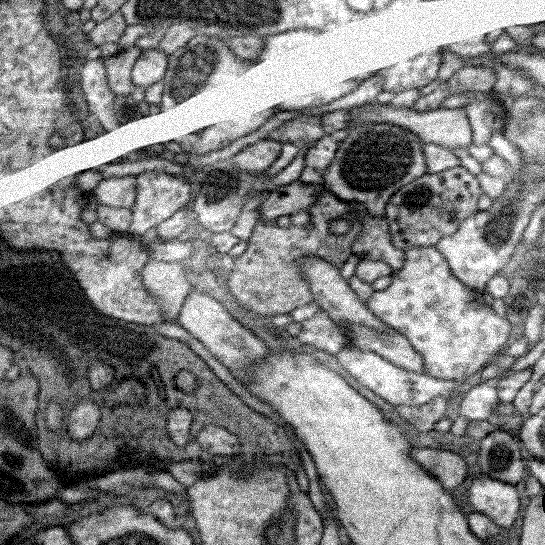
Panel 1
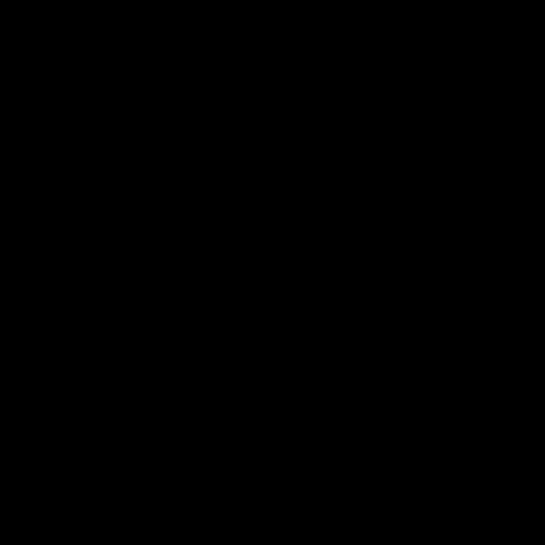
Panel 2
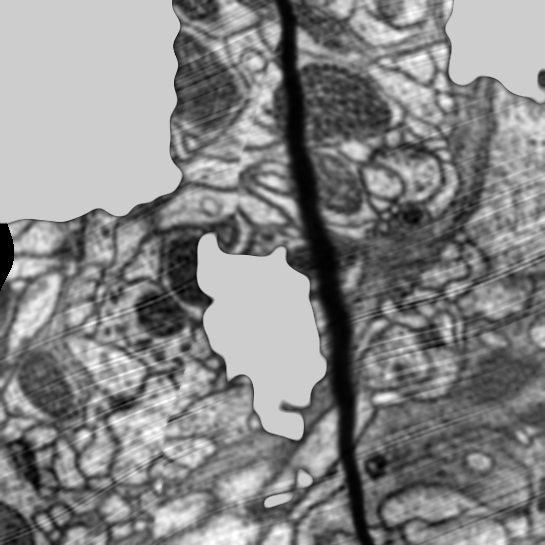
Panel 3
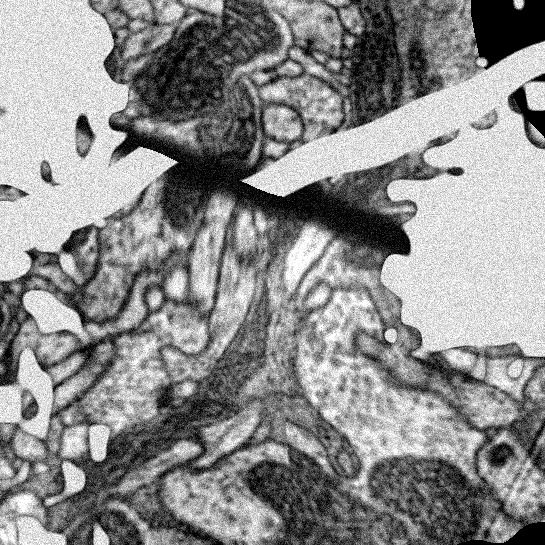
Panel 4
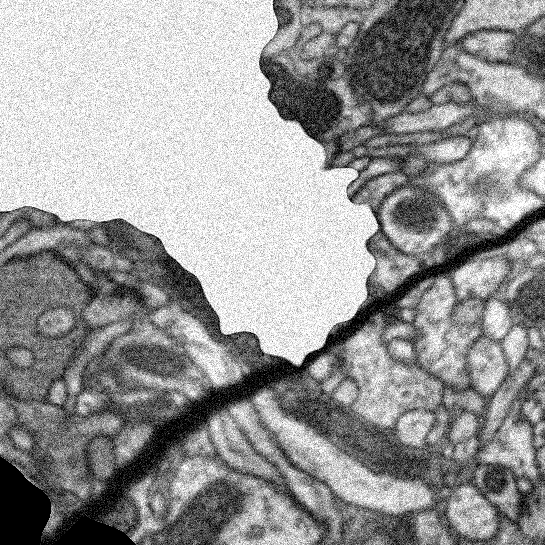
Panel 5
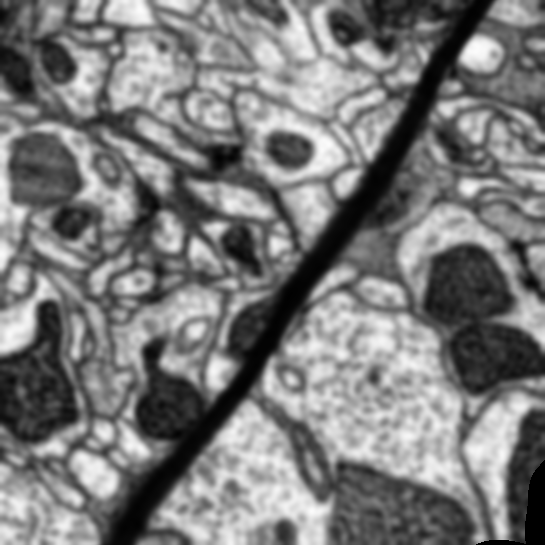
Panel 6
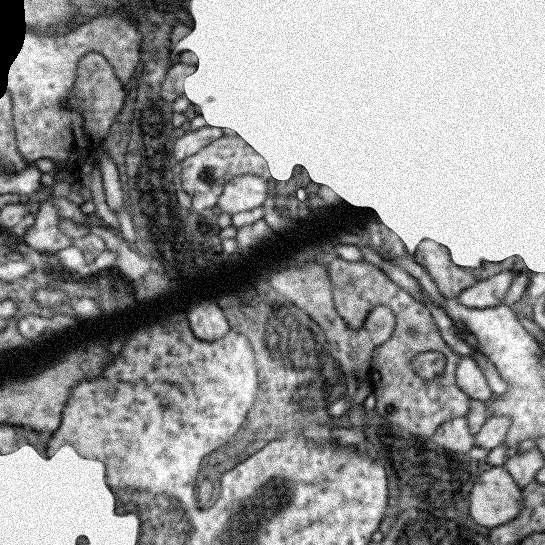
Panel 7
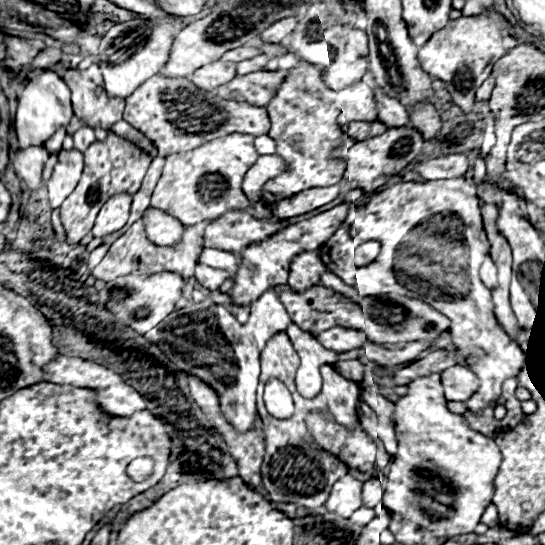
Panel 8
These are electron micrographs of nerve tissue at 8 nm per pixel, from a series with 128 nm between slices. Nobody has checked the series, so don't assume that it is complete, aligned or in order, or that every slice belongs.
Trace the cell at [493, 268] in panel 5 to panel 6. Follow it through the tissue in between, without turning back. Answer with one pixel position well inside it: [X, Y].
[134, 284]

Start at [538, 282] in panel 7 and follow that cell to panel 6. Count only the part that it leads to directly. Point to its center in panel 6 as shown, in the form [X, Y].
[33, 394]

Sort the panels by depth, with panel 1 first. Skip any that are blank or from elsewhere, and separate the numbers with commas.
1, 3, 5, 4, 7, 8, 6

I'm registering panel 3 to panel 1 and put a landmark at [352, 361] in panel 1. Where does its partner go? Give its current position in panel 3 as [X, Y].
[237, 427]

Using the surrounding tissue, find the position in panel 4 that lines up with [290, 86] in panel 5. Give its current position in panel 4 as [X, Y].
[186, 49]

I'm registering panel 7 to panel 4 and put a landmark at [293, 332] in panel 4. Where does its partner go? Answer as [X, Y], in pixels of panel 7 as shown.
[232, 357]

